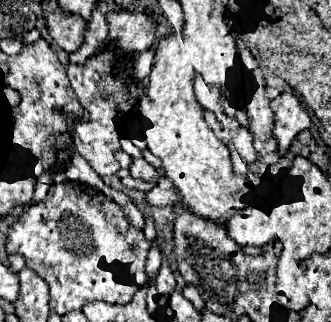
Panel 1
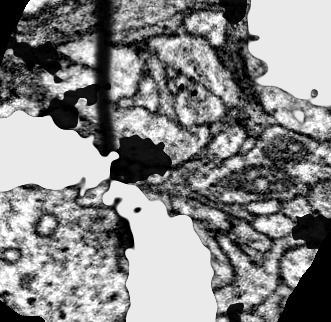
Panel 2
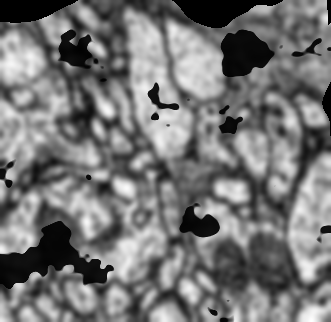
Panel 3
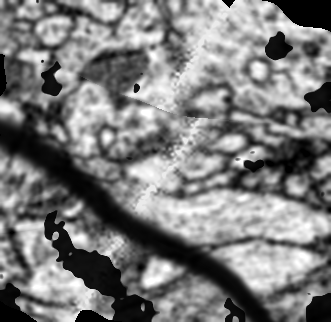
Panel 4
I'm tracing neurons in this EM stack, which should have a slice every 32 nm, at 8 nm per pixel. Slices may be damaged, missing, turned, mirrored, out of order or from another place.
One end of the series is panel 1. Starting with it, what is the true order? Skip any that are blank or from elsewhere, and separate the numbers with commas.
1, 2, 4, 3

